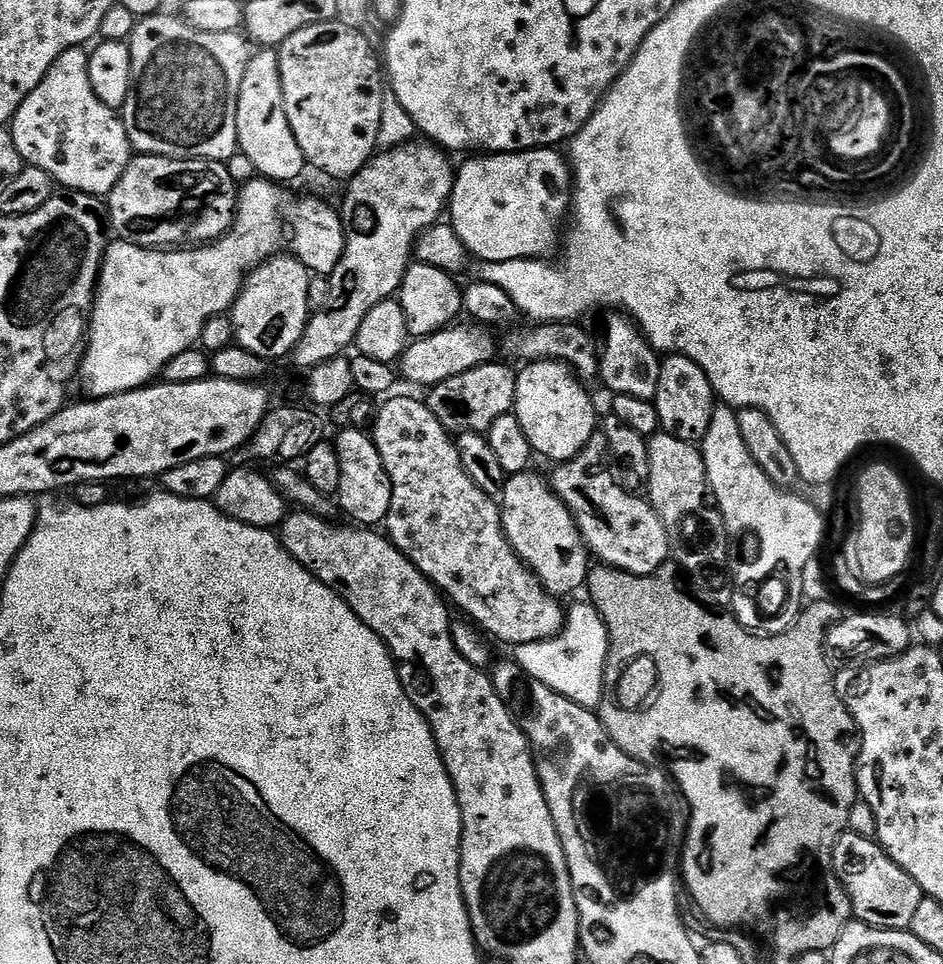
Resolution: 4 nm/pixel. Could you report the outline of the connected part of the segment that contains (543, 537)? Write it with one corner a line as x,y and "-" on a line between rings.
527,470
516,475
509,475
505,479
504,487
498,493
500,525
504,527
504,537
508,539
508,545
516,552
522,563
536,575
541,587
552,596
565,598
564,596
570,595
575,588
585,587
590,567
590,553
584,547
580,531
577,530
568,507
552,491
545,477
543,480
542,477
535,476
532,472
532,470

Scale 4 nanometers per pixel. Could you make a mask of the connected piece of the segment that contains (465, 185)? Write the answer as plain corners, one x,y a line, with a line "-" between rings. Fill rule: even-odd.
551,147
534,148
530,152
480,154
465,159
468,161
461,168
459,165
446,212
449,217
452,215
452,229
469,254
477,256
484,264
501,264
511,260
548,258
552,251
557,251
570,212
570,165
556,152
559,151

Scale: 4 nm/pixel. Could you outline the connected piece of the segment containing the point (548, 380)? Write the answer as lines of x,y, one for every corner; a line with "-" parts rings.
540,360
536,364
525,364
516,372
516,406
514,413
521,424
522,432
529,440
531,451
538,457
545,456
551,462
572,460
587,446
592,436
598,432
596,408
588,397
585,385
565,364
555,364
553,360

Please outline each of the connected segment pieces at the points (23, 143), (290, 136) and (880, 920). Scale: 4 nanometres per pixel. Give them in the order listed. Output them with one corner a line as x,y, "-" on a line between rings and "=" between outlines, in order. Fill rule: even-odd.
83,47
61,52
54,66
50,66
50,70
42,78
42,82
24,99
22,106
18,106
10,131
14,146
18,146
18,154
25,165
46,170
46,174
50,174
53,181
59,187
61,184
64,187
61,189
69,193
84,192
88,196
107,197
114,190
118,178
122,178
134,155
121,113
103,104
90,86
88,52
=
260,50
253,55
246,66
246,74
242,74
242,86
236,99
236,143
238,152
250,158
255,171
263,179
273,182
296,180
306,169
306,161
302,154
302,146
298,146
298,138
290,130
290,122
286,118
286,110
282,102
282,82
280,81
280,58
275,51
=
845,830
832,841
830,851
832,851
832,872
840,879
839,887
851,902
852,915
859,923
868,924
871,928
888,928
891,932
910,929
910,918
914,918
914,910
918,908
918,902
925,899
925,894
918,886
918,882
914,882
914,878
910,878
906,870
902,870
884,853
884,847
880,843
871,836

